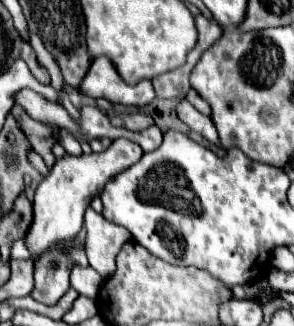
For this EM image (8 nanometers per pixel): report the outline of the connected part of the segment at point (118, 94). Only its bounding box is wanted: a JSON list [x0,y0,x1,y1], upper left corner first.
[79,56,155,106]

